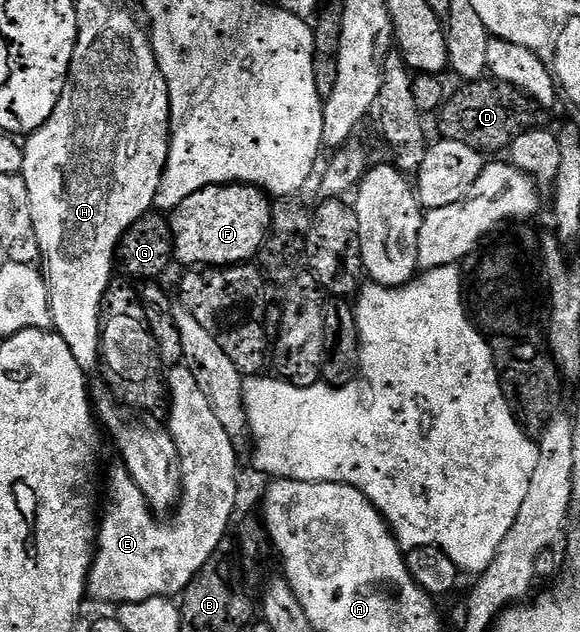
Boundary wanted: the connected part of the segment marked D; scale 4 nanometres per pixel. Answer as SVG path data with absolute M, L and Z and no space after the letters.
M486 76L475 82L464 83L460 88L462 90L454 94L452 91L446 97L445 105L441 107L436 119L437 130L441 133L438 135L446 142L467 144L467 148L478 150L483 156L497 156L500 150L501 153L508 151L515 136L538 125L538 107L511 84Z

